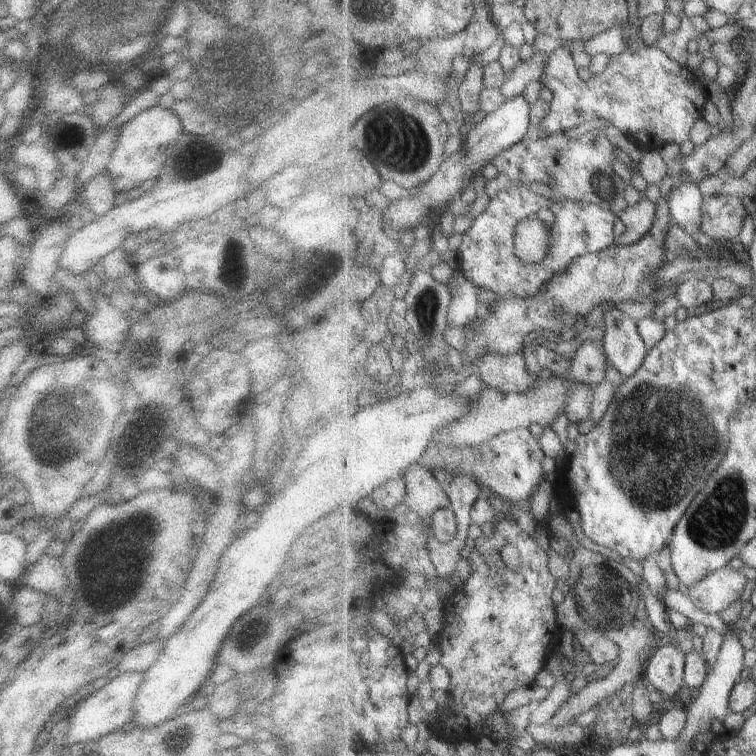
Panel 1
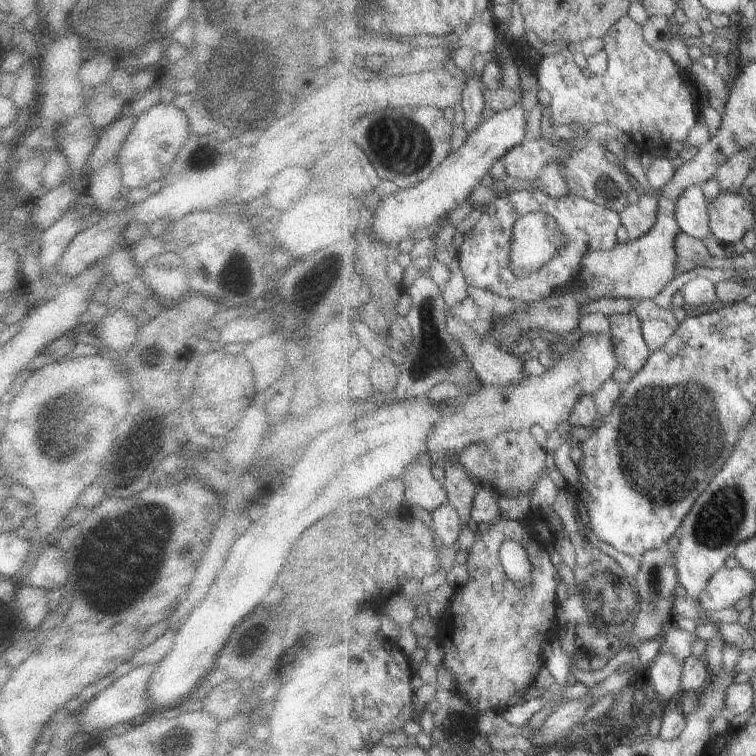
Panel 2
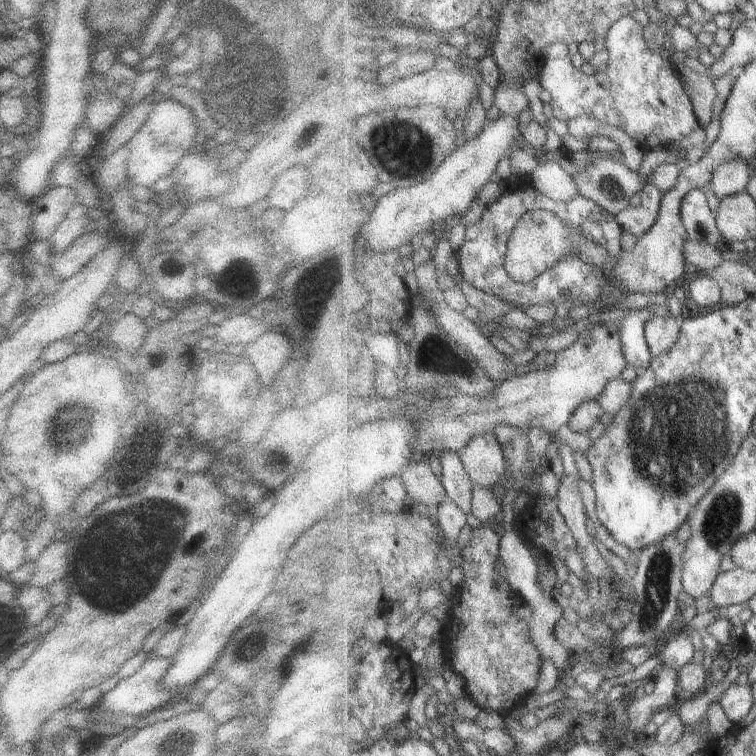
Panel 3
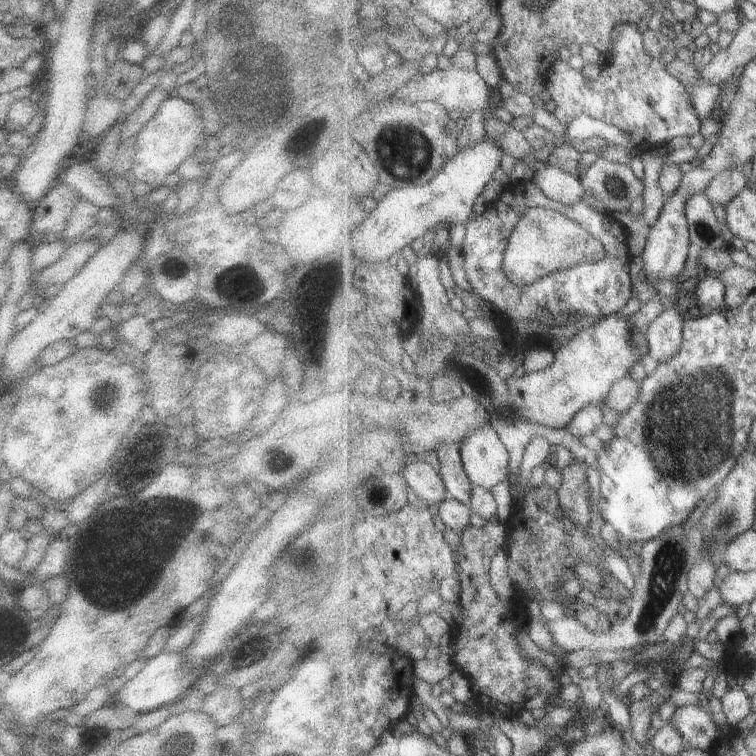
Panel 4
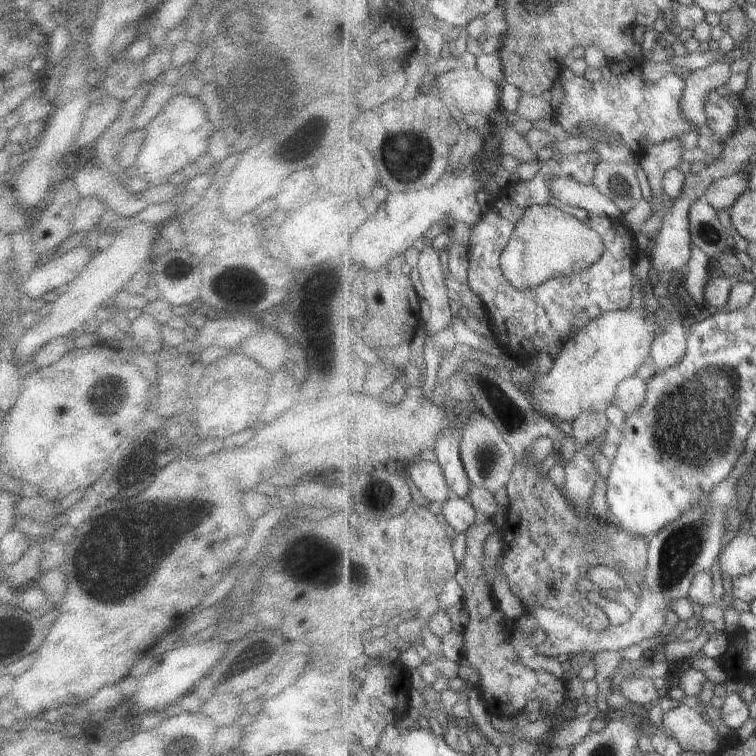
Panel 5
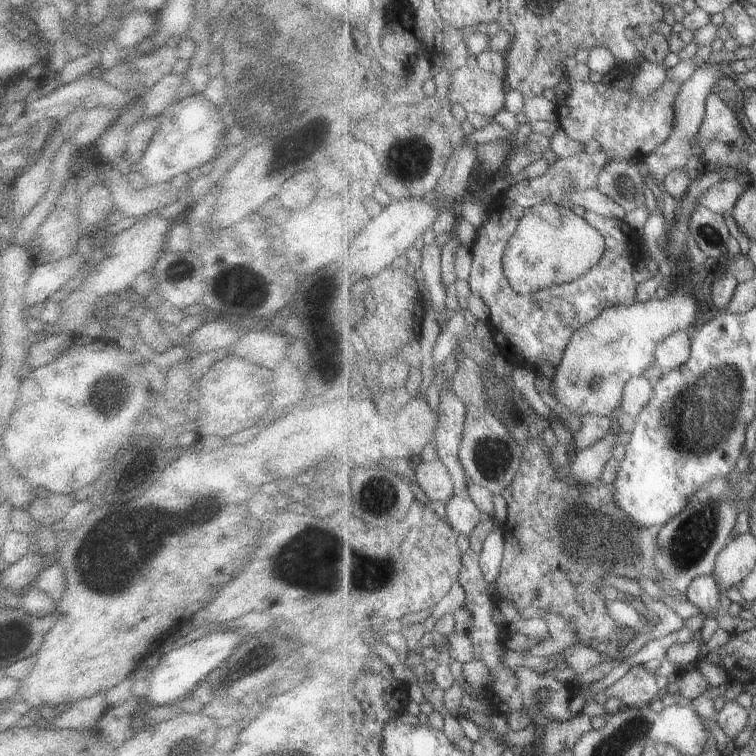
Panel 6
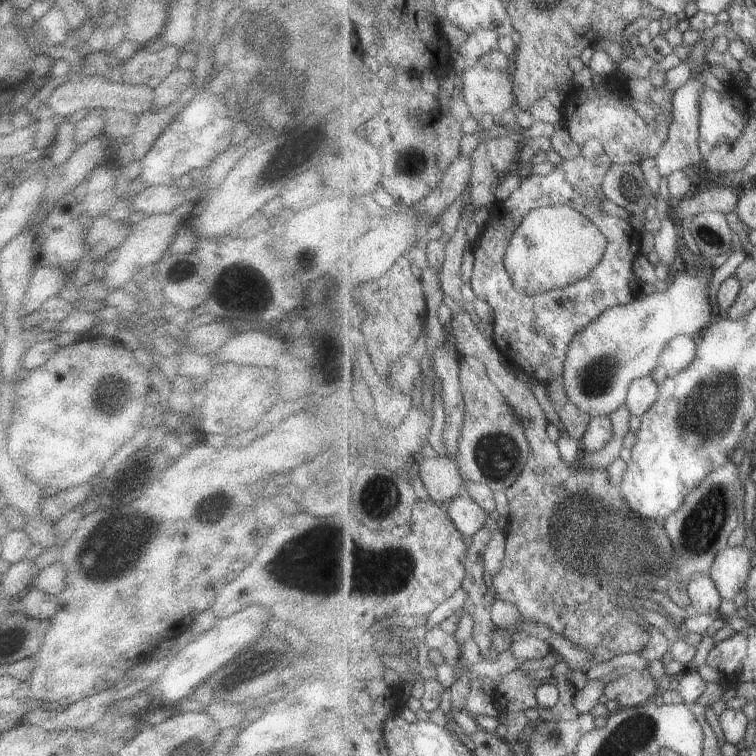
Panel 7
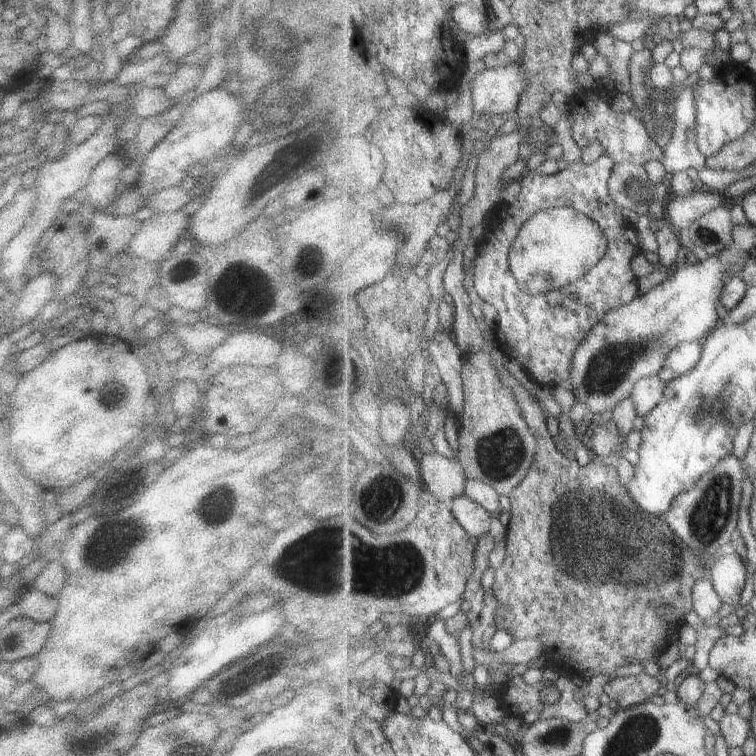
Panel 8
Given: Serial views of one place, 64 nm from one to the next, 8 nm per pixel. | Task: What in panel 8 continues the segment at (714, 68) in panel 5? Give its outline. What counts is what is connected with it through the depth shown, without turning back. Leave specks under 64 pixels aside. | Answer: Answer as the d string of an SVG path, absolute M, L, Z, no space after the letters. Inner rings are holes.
M693 86L684 88L674 99L673 132L671 139L663 146L664 154L659 160L665 172L677 172L706 167L706 157L700 152L696 134L696 93Z

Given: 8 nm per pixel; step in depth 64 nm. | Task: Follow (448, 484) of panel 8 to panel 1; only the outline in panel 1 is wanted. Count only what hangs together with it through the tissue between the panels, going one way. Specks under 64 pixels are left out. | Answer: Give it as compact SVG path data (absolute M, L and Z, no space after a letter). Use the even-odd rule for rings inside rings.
M414 463L403 474L403 480L406 484L404 504L422 518L450 506L449 495L431 470Z

